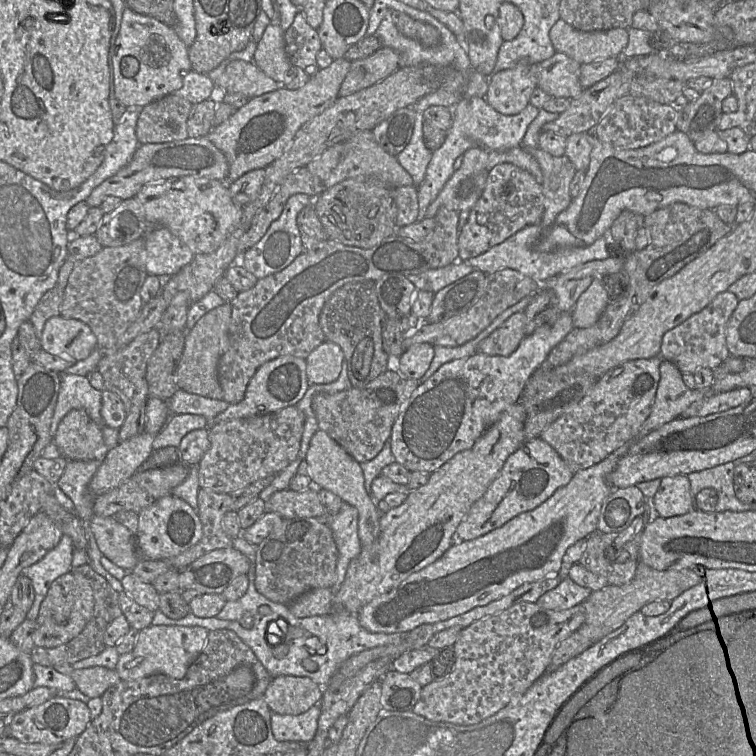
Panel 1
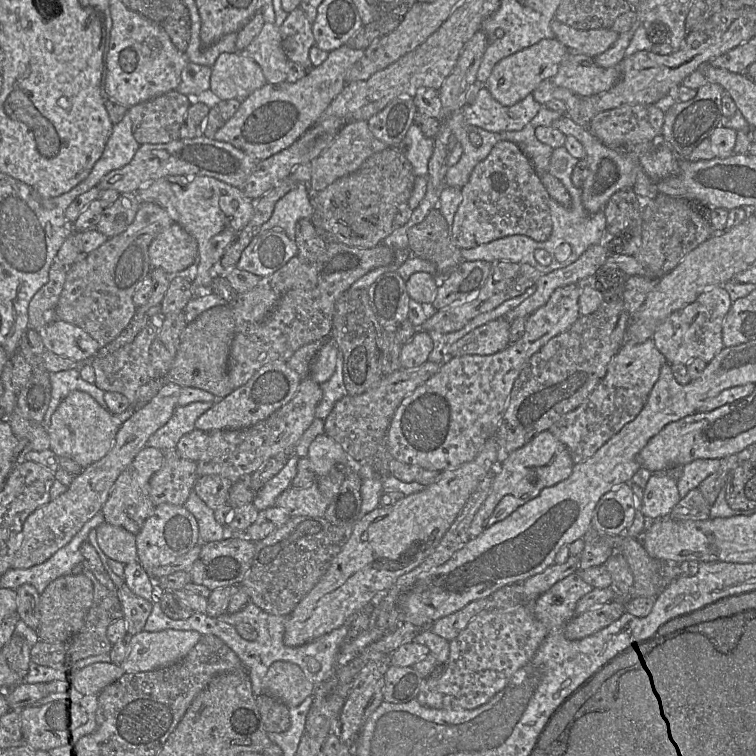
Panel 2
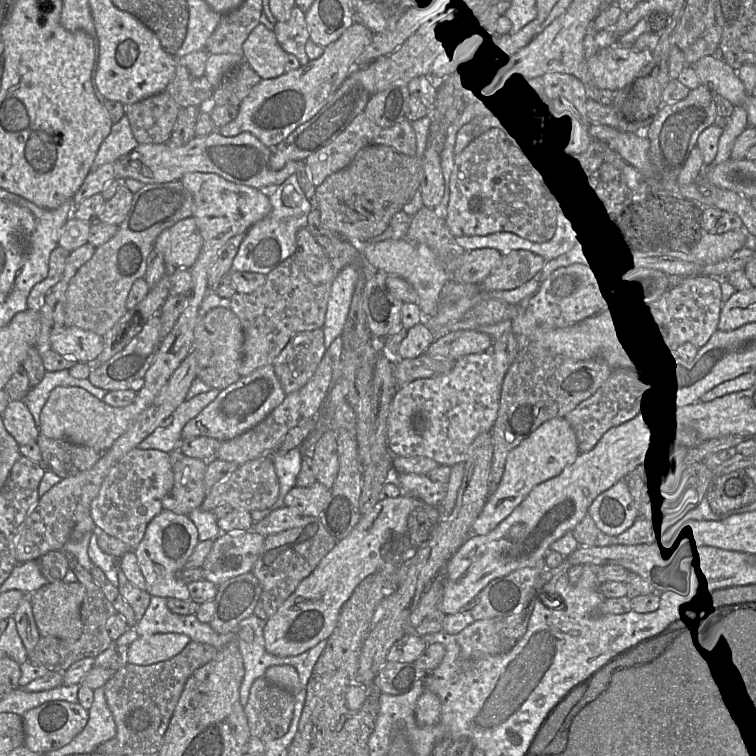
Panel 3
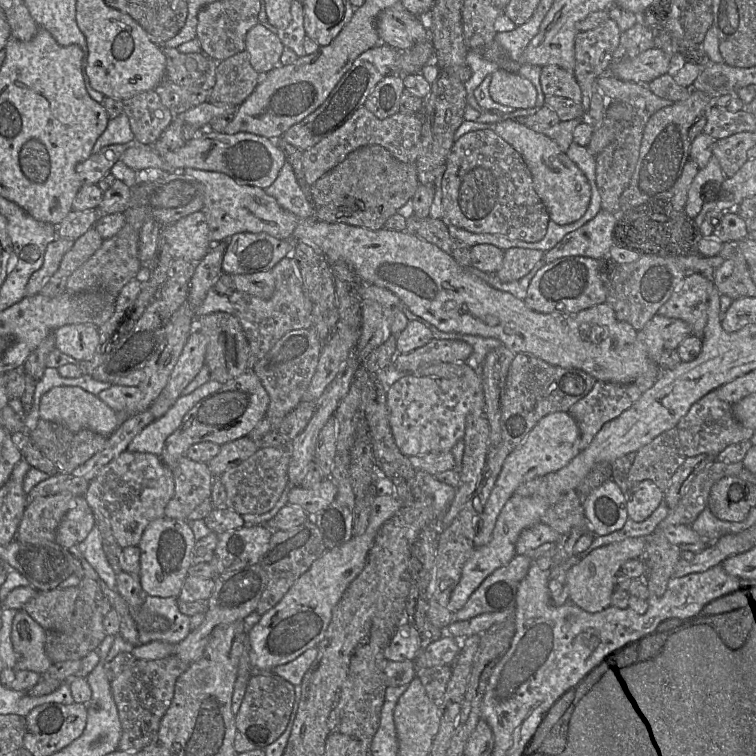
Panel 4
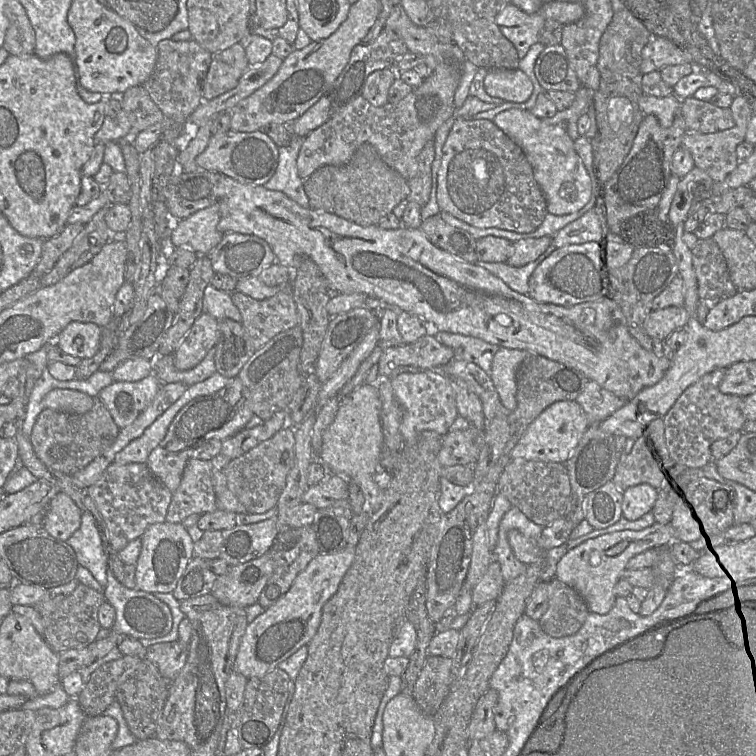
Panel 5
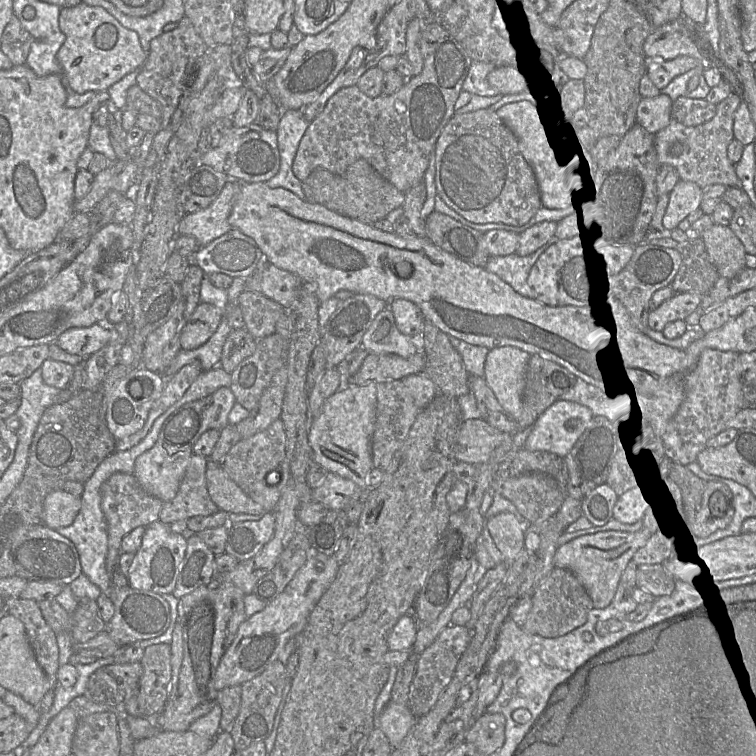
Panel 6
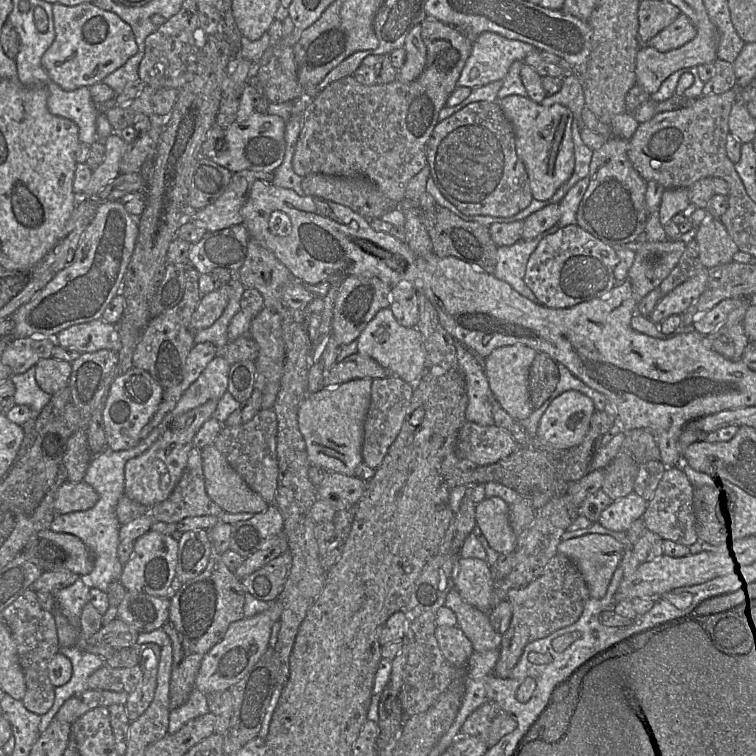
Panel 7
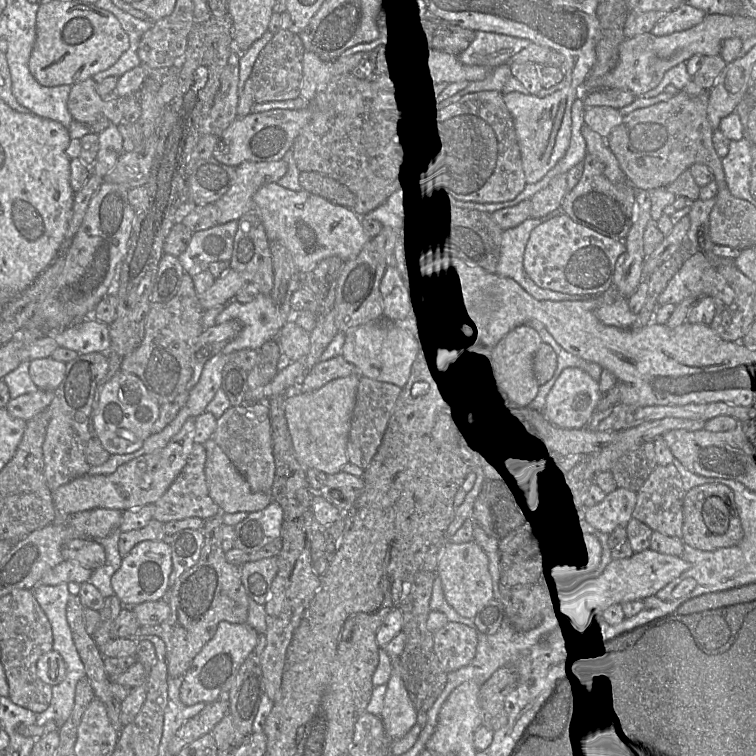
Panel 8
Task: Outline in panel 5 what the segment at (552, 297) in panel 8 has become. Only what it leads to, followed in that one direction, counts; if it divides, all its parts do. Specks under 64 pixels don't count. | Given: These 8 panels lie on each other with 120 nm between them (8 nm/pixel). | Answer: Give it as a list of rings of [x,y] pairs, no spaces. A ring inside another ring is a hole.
[[[551,244],[535,261],[522,267],[513,267],[506,262],[489,263],[479,260],[475,264],[500,278],[513,291],[527,295],[529,289],[528,282],[531,274],[555,249]]]

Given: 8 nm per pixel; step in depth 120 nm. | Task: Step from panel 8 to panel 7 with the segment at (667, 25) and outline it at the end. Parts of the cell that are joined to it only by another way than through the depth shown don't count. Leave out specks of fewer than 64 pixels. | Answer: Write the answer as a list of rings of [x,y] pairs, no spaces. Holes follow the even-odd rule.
[[[681,13],[675,21],[651,38],[647,44],[660,52],[667,52],[683,46],[695,35],[695,25],[684,13]]]

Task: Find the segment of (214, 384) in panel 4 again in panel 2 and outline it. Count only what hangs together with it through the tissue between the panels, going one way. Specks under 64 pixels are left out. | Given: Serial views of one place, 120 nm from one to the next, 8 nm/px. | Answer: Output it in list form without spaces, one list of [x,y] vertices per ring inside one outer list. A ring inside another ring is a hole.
[[[194,402],[177,406],[169,421],[149,437],[146,447],[157,448],[163,453],[176,450],[179,440],[195,429],[196,420],[213,405],[212,402]]]

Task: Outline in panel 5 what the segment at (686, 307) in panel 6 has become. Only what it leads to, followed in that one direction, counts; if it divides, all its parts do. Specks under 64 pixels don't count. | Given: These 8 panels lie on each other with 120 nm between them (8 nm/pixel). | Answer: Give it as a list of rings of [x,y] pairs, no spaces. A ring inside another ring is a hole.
[[[684,306],[655,310],[647,317],[644,329],[651,338],[665,341],[675,330],[686,327],[690,318]]]

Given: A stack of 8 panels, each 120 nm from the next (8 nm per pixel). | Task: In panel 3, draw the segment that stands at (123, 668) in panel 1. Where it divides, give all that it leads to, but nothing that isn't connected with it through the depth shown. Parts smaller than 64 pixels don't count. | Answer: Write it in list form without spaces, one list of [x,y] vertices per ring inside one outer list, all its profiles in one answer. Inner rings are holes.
[[[159,633],[139,636],[131,643],[128,663],[151,665],[173,658],[189,643],[191,638],[181,633]]]

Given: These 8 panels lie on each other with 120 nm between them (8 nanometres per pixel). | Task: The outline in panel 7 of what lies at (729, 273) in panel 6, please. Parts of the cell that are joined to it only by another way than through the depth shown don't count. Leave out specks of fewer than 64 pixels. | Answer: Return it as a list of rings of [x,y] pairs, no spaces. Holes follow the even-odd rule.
[[[708,219],[703,222],[697,228],[695,241],[698,245],[699,260],[705,269],[733,261],[733,255],[739,251],[737,245],[728,234],[725,226],[717,219]]]

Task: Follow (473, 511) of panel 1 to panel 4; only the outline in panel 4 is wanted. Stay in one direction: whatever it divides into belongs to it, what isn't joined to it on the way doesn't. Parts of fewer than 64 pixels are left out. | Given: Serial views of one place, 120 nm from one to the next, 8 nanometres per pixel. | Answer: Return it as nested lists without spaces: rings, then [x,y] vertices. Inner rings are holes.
[[[554,412],[544,416],[504,461],[502,470],[480,515],[474,538],[475,547],[482,547],[489,543],[501,510],[522,483],[558,471],[569,464],[580,451],[580,431],[576,421],[568,412]]]

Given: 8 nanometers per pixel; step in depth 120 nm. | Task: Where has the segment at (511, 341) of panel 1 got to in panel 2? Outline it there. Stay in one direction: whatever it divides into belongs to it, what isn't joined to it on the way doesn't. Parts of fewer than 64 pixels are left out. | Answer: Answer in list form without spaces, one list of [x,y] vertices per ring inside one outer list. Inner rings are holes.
[[[499,318],[473,329],[451,345],[449,357],[487,356],[505,349],[510,345],[510,325],[504,318]]]

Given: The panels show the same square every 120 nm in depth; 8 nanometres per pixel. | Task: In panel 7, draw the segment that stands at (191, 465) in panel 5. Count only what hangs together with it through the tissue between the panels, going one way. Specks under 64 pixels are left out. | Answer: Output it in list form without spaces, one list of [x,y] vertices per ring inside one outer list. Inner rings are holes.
[[[191,449],[183,474],[171,495],[149,509],[154,521],[165,523],[176,524],[197,516],[220,517],[224,511],[206,492],[201,449]]]

